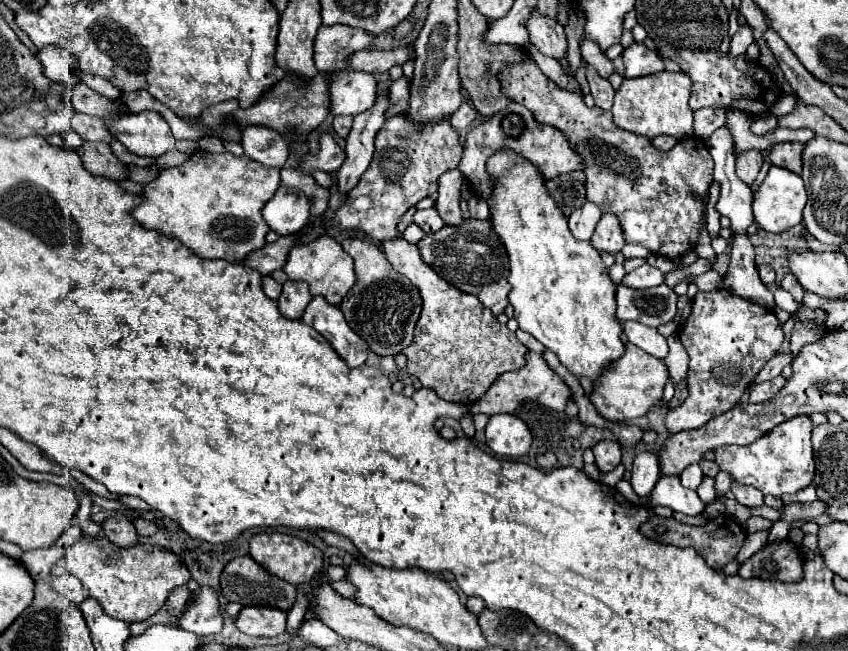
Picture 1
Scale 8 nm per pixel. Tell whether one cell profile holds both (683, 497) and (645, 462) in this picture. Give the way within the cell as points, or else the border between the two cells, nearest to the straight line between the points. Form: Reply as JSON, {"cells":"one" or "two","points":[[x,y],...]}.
{"cells":"two","points":[[647,506],[648,495],[653,491],[655,484],[659,481],[659,478],[662,475]]}

